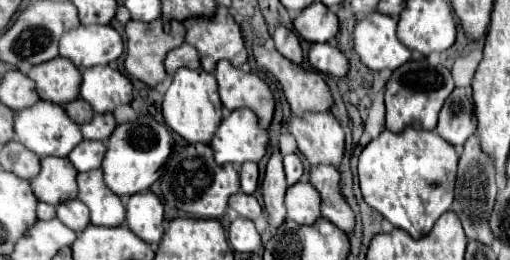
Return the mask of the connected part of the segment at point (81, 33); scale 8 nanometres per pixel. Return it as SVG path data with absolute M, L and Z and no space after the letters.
M81 25L61 37L59 53L79 69L109 65L123 53L123 39L111 25Z

